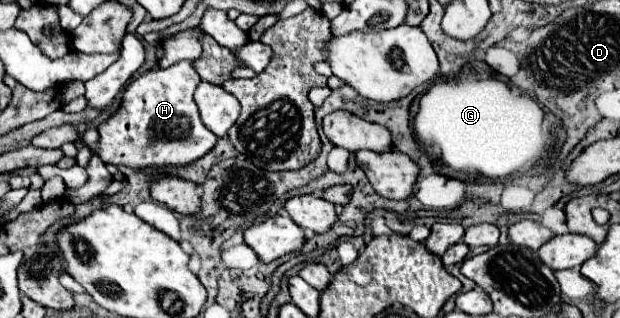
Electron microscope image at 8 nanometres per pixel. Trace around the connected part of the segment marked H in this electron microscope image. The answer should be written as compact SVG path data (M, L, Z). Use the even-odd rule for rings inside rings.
M177 62L167 70L155 68L139 78L135 78L121 96L121 106L99 124L99 142L95 146L87 146L93 154L97 154L105 164L127 166L131 170L145 168L165 168L165 166L189 166L195 160L203 158L217 144L217 136L207 130L201 122L197 104L193 100L193 92L201 82L199 74L193 70L193 62Z

